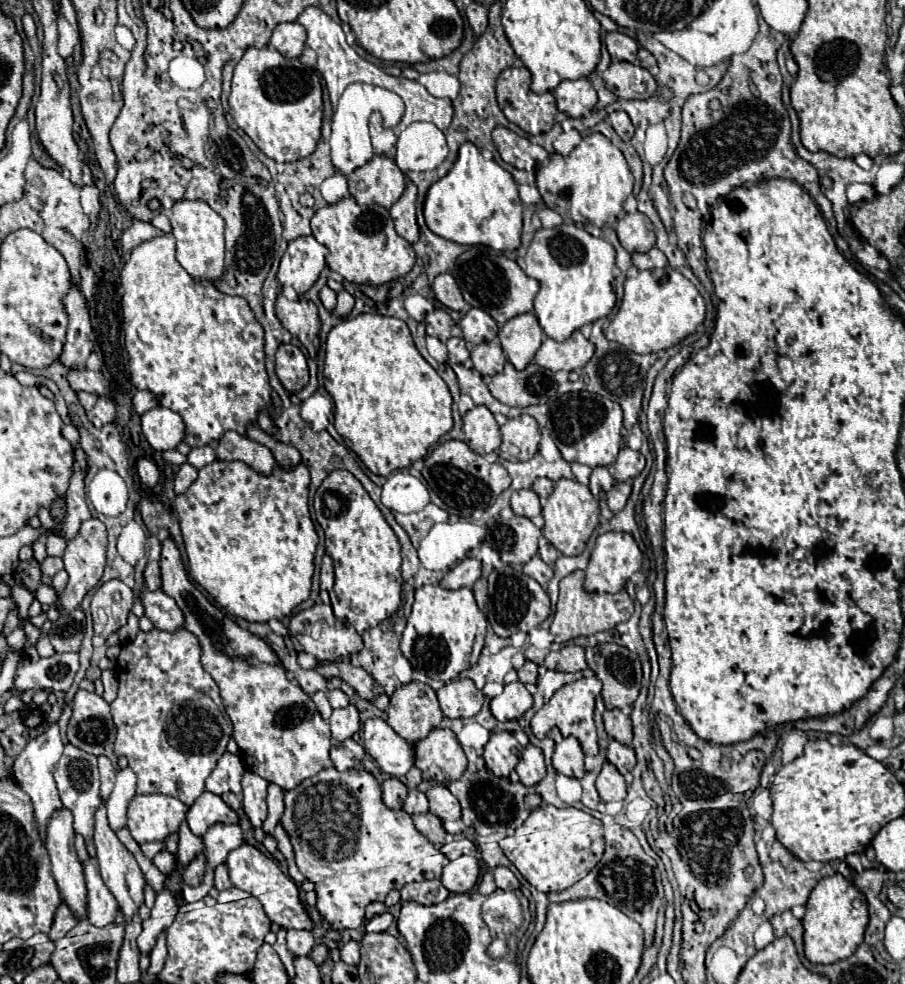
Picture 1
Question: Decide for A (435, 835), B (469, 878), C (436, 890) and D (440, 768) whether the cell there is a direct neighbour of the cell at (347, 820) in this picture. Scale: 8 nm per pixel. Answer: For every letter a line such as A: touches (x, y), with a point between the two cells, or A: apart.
A: touches (423, 833)
B: touches (442, 869)
C: touches (420, 881)
D: apart

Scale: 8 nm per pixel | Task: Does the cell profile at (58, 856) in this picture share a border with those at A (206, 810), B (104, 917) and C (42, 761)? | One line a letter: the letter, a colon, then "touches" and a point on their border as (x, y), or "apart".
A: apart
B: touches (86, 888)
C: touches (48, 821)

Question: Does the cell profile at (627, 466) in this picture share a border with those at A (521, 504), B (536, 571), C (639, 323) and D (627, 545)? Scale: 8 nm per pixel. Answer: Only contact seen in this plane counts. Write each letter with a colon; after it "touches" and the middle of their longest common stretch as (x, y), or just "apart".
A: apart
B: apart
C: apart
D: apart

